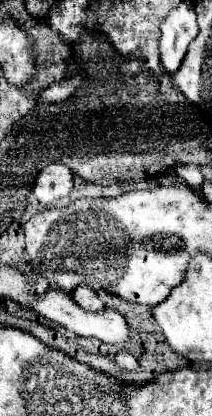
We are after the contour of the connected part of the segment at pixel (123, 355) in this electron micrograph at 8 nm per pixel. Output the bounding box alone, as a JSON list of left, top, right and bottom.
[112,351,140,373]

